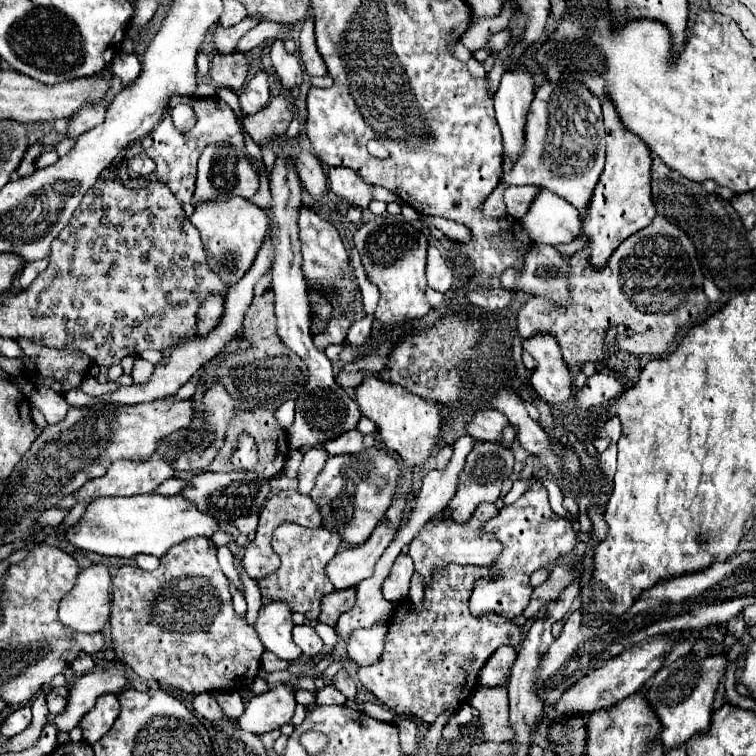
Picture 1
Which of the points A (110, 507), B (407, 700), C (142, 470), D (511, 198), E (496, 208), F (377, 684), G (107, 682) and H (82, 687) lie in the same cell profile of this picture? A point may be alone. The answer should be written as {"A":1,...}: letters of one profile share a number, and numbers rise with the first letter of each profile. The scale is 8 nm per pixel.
{"A":1,"B":2,"C":3,"D":4,"E":5,"F":2,"G":6,"H":6}

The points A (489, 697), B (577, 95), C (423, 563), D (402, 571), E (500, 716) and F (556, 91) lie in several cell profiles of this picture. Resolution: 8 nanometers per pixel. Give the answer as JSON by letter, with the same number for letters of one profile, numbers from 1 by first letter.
{"A":1,"B":2,"C":3,"D":4,"E":1,"F":2}

